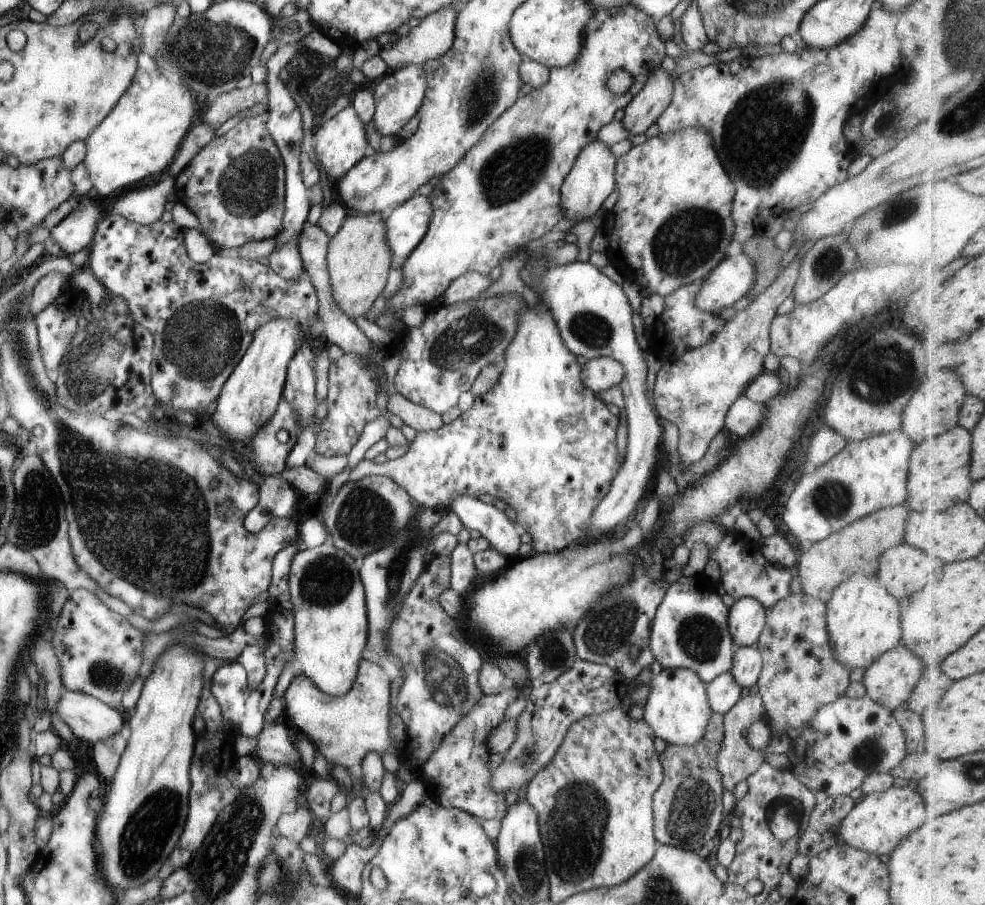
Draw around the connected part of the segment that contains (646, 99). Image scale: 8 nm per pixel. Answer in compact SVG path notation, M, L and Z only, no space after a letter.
M656 67L644 88L634 96L632 102L623 109L622 124L628 133L644 135L651 124L657 122L657 118L671 104L675 78L666 68Z

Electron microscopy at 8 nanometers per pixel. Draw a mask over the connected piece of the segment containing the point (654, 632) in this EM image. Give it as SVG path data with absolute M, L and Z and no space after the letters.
M703 575L685 577L671 585L651 622L649 650L663 668L687 668L698 673L706 684L733 665L736 645L727 627L729 608Z

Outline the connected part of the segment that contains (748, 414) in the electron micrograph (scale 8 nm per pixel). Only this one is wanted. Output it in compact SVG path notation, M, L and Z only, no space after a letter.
M742 394L728 409L724 429L734 438L745 437L760 426L764 411L763 404L755 403Z

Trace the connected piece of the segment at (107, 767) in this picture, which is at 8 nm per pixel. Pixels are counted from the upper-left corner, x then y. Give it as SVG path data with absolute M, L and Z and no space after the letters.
M126 724L118 734L99 740L93 745L94 762L96 763L98 772L100 772L104 778L113 780L114 773L117 771L130 733L129 726Z

